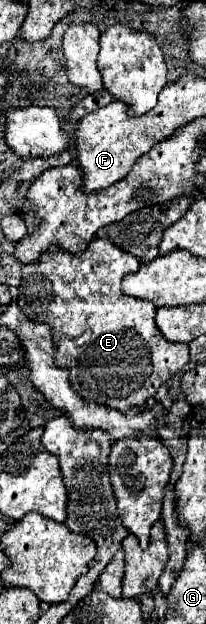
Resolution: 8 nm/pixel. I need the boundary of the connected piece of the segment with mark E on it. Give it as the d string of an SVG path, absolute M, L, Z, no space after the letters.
M96 238L90 242L90 246L86 248L86 252L82 256L72 256L68 254L66 250L62 248L54 248L50 246L48 252L44 252L44 256L40 256L36 262L28 264L28 266L22 266L22 282L18 286L18 306L24 310L24 314L28 318L32 318L34 322L46 322L48 326L52 326L52 332L54 332L54 344L56 344L56 364L60 368L68 368L70 372L70 382L72 382L72 388L84 398L84 400L90 400L90 402L96 402L96 404L102 404L102 406L108 406L108 408L114 408L114 410L120 410L120 412L126 412L128 408L134 408L134 406L142 406L146 404L146 400L150 396L156 394L156 390L166 382L170 380L184 364L188 364L188 344L174 344L174 342L168 342L160 330L156 328L156 306L152 302L144 302L140 298L128 298L122 294L122 288L120 288L120 282L126 274L132 274L132 272L138 272L140 268L140 260L120 248L116 248L110 240L102 240L102 238Z

